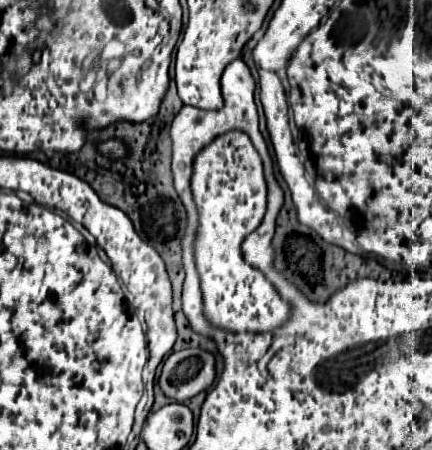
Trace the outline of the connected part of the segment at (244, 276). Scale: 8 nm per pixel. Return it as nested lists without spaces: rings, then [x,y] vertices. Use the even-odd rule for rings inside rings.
[[[224,133],[196,155],[192,193],[200,213],[196,267],[204,293],[204,315],[214,325],[232,333],[262,333],[276,329],[290,317],[290,305],[280,299],[266,277],[250,267],[240,253],[240,243],[262,223],[266,213],[262,159],[246,133]]]

